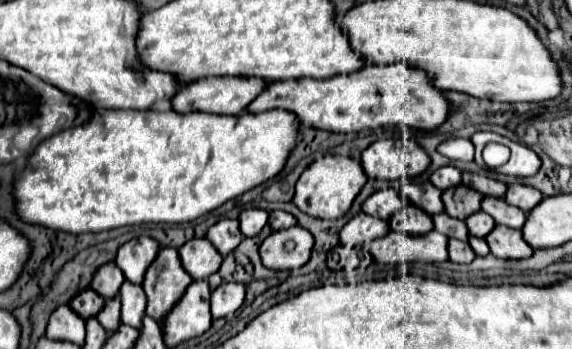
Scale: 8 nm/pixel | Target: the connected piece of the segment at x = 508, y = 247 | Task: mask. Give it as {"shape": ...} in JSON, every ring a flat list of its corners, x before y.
{"shape":[[495,226,491,234,487,234,487,244,491,248,491,254,497,258,529,258,533,254,533,248,523,240,519,230,511,230,507,226]]}

